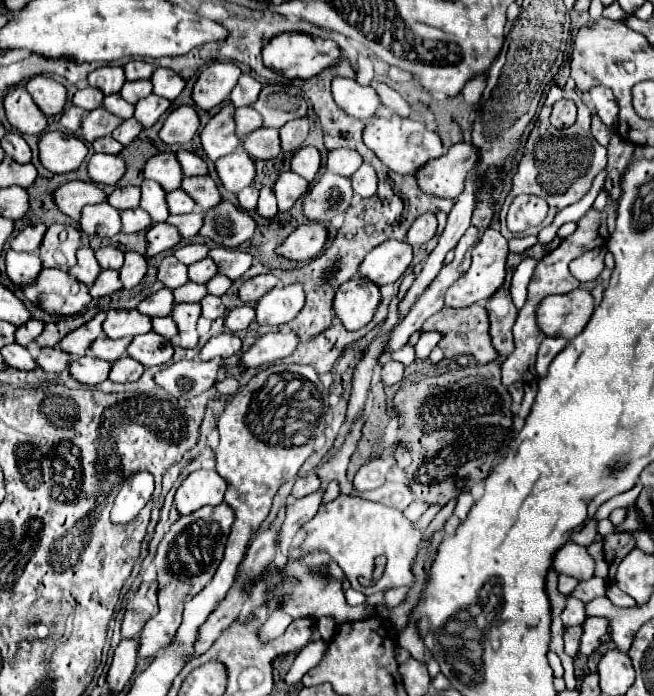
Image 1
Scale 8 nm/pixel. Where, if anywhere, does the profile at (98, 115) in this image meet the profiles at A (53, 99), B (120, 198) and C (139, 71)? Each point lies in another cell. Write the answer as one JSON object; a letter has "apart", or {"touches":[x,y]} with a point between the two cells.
{"A":"apart","B":"apart","C":"apart"}

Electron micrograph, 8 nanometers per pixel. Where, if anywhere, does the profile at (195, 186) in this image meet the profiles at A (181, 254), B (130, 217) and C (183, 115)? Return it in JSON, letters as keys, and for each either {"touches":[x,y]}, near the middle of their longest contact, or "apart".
{"A":"apart","B":"apart","C":"apart"}

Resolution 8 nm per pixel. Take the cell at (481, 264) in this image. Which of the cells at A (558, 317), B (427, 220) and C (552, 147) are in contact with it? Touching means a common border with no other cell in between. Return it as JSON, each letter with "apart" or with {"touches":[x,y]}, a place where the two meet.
{"A":"apart","B":"apart","C":{"touches":[503,235]}}

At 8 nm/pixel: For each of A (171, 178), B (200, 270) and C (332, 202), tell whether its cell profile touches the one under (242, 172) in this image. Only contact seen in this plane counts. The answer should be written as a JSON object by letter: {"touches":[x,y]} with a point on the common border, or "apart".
{"A":"apart","B":"apart","C":"apart"}

